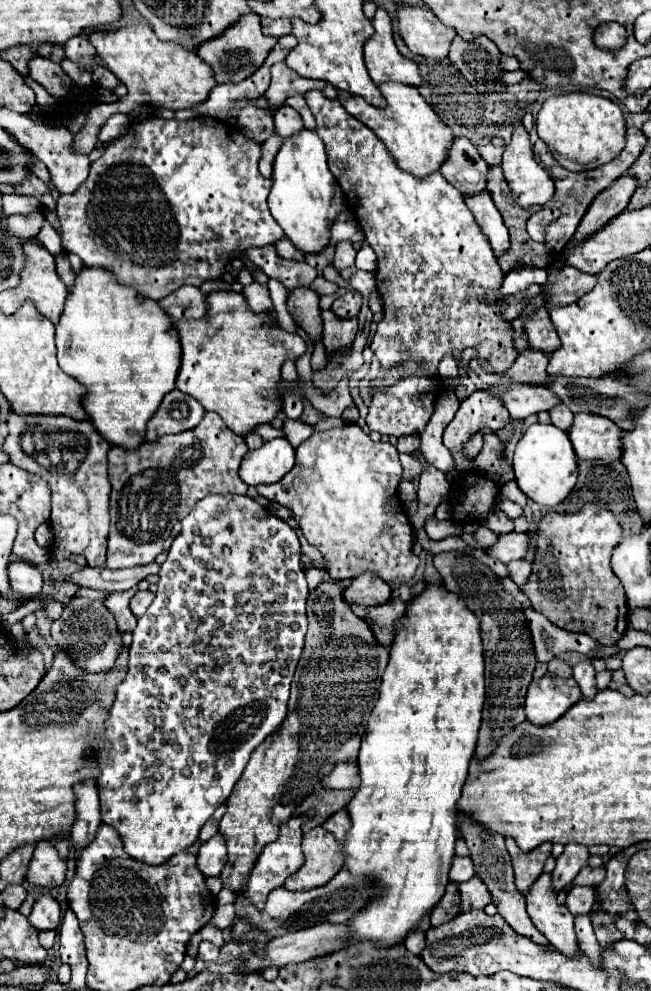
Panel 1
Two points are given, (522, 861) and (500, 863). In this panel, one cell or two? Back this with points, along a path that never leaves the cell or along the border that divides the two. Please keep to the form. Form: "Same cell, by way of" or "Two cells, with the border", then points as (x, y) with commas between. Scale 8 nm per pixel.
Two cells, with the border (505, 837), (505, 845), (510, 853), (515, 874), (516, 888), (518, 892), (525, 895)

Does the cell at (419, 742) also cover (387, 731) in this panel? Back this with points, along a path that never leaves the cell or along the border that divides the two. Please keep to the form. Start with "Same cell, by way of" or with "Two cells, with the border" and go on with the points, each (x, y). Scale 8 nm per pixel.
Same cell, by way of (402, 736)

